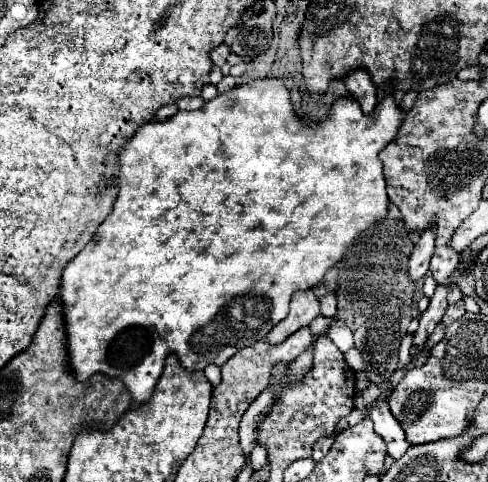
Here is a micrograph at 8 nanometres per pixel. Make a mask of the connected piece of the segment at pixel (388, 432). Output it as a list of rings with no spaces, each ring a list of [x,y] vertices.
[[[387,403],[373,405],[373,409],[369,411],[369,417],[375,423],[375,433],[385,441],[387,453],[393,459],[399,459],[409,449],[409,443],[405,439],[405,431],[401,429],[401,425],[391,415]]]

